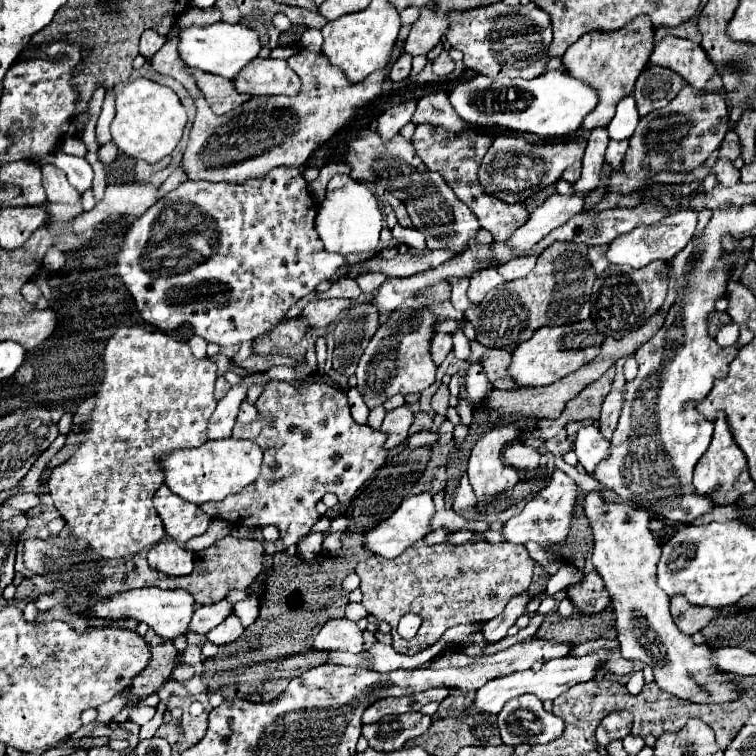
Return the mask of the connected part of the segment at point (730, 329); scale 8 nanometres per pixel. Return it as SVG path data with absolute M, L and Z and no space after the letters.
M729 322L727 326L723 326L717 334L717 344L719 346L729 346L729 344L735 344L739 338L739 326L735 322Z

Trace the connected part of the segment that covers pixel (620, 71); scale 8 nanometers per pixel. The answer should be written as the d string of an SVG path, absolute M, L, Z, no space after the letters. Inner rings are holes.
M637 16L637 18L633 18L633 22L629 22L627 26L619 28L615 32L593 30L589 34L583 34L581 40L577 40L565 52L563 64L565 64L567 74L581 78L583 82L589 82L599 92L599 104L593 110L593 114L589 114L589 118L585 118L583 130L591 130L595 126L607 126L613 120L617 102L633 92L637 76L649 62L649 56L655 46L653 34L655 34L653 22L647 16Z

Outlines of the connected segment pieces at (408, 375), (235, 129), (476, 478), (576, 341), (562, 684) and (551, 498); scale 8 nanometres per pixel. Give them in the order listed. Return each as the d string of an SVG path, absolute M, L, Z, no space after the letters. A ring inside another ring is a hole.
M417 296L393 310L383 324L379 326L377 334L371 338L369 346L365 348L359 366L357 366L357 390L361 392L365 404L369 408L381 406L387 398L395 394L411 394L411 392L423 392L435 382L435 372L437 364L431 358L429 352L429 342L435 334L435 324L437 316L429 310L431 298L427 296ZM383 362L395 362L395 376L385 382L383 386Z
M177 38L169 40L165 44L165 48L161 48L149 60L149 64L159 74L167 74L167 76L177 78L189 90L189 94L195 98L197 116L195 116L195 124L193 124L191 134L189 134L187 152L183 154L183 170L185 170L189 180L245 182L249 178L261 178L261 174L267 174L269 170L277 168L277 166L301 166L301 164L305 164L307 158L321 144L331 140L337 132L341 132L349 124L349 120L357 114L359 108L371 104L373 100L377 100L383 94L383 82L389 76L389 66L385 66L385 68L369 74L369 78L365 78L363 82L353 84L347 80L347 76L339 68L331 66L331 62L325 58L323 52L301 50L301 52L293 54L291 58L287 58L287 64L291 70L307 72L307 84L301 86L299 96L293 96L293 98L287 98L287 96L253 96L251 100L247 100L243 106L235 108L233 112L217 116L215 112L209 110L209 104L201 98L201 92L197 92L197 88L193 86L193 76L187 72L185 62L181 62L181 58L177 58Z
M507 424L507 426L495 426L489 432L485 432L473 446L471 450L471 458L469 458L469 482L477 494L477 500L485 500L489 496L501 494L509 488L513 488L519 482L519 474L513 466L507 466L503 462L503 448L513 444L517 438L521 436L521 428L515 424Z
M591 318L567 326L557 328L541 328L533 334L531 340L521 342L519 348L513 352L513 362L509 366L509 374L515 378L519 386L547 386L553 384L567 374L579 370L581 366L589 364L601 350L603 336L597 332Z
M603 648L603 650L597 650L593 654L587 654L587 656L581 656L581 658L575 658L575 656L569 656L569 658L559 658L559 660L549 660L543 664L541 670L523 670L523 672L513 672L509 676L501 676L501 678L495 678L491 682L487 682L485 686L481 686L475 694L475 702L471 706L469 712L489 712L489 714L499 714L503 704L511 698L517 698L521 694L535 694L539 700L555 700L559 694L563 694L565 690L569 690L571 686L579 684L579 682L587 682L587 680L595 680L595 676L603 672L603 674L611 674L611 676L625 676L629 672L633 672L633 662L631 660L625 660L621 656L621 650L615 648L615 650L609 650L609 648Z
M555 470L551 484L547 488L543 488L533 500L529 500L527 506L523 508L523 512L513 516L501 532L513 544L525 544L531 540L541 546L555 546L555 544L565 542L569 536L569 522L573 518L573 510L577 504L577 490L579 490L579 486L575 480L571 480L561 470Z

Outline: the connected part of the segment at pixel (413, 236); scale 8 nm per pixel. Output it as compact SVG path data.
M397 224L391 232L393 232L395 238L405 240L407 246L411 246L411 248L415 248L415 250L423 250L423 248L425 248L425 236L423 236L417 228L403 228L403 226Z

